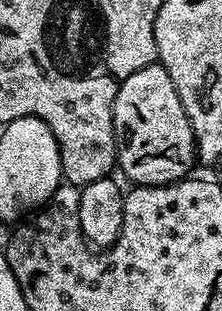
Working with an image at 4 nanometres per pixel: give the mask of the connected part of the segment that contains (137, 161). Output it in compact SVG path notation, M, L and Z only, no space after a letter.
M147 65L123 81L112 104L112 114L116 163L133 186L168 185L171 181L185 180L193 172L192 164L195 166L198 158L192 124L163 65Z

